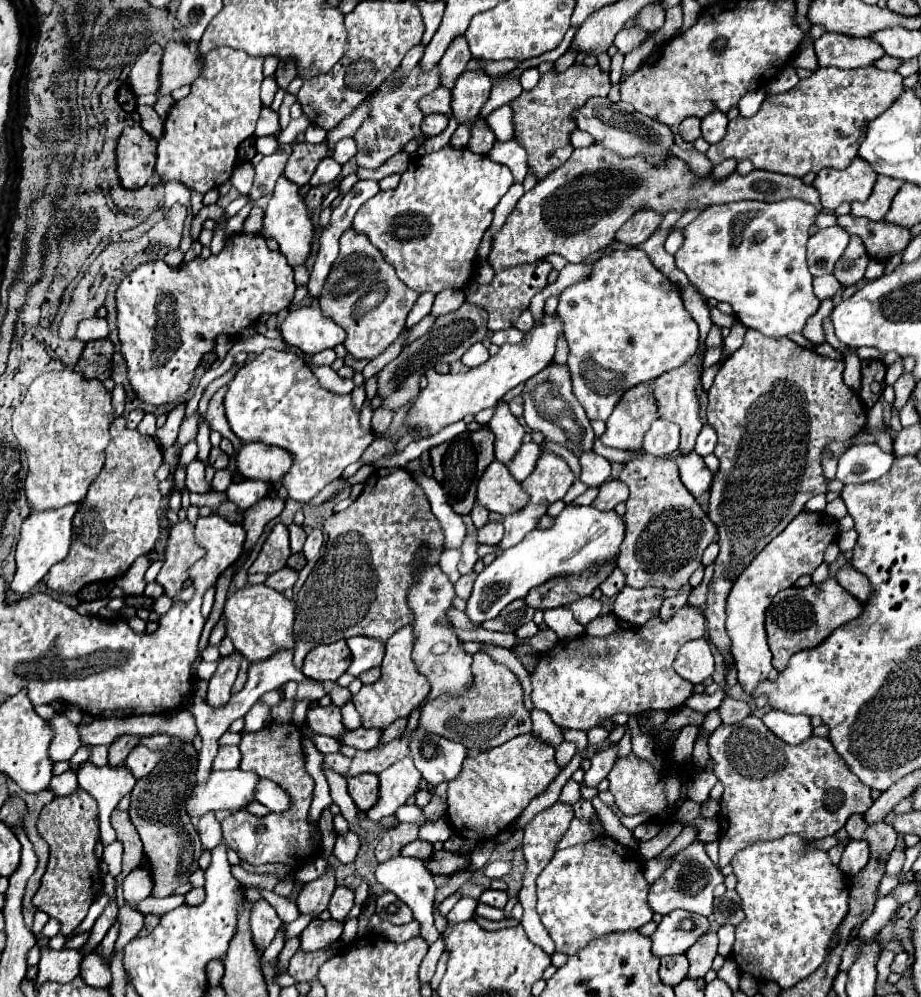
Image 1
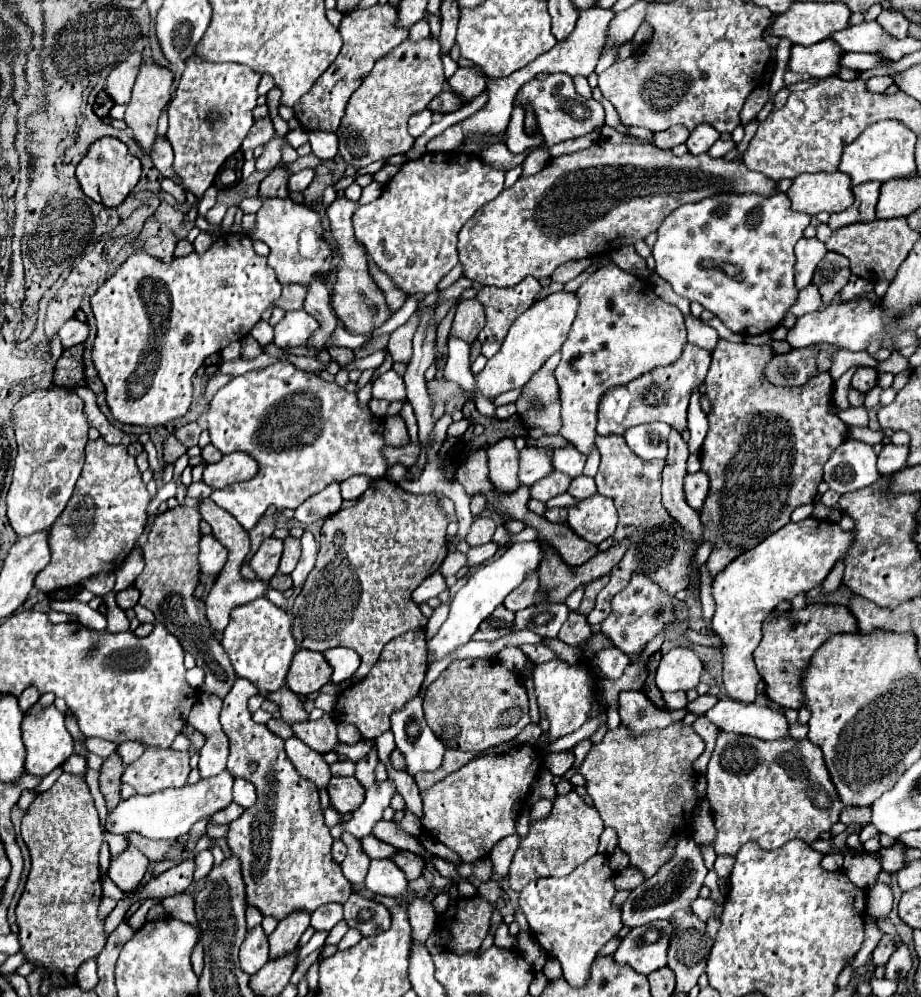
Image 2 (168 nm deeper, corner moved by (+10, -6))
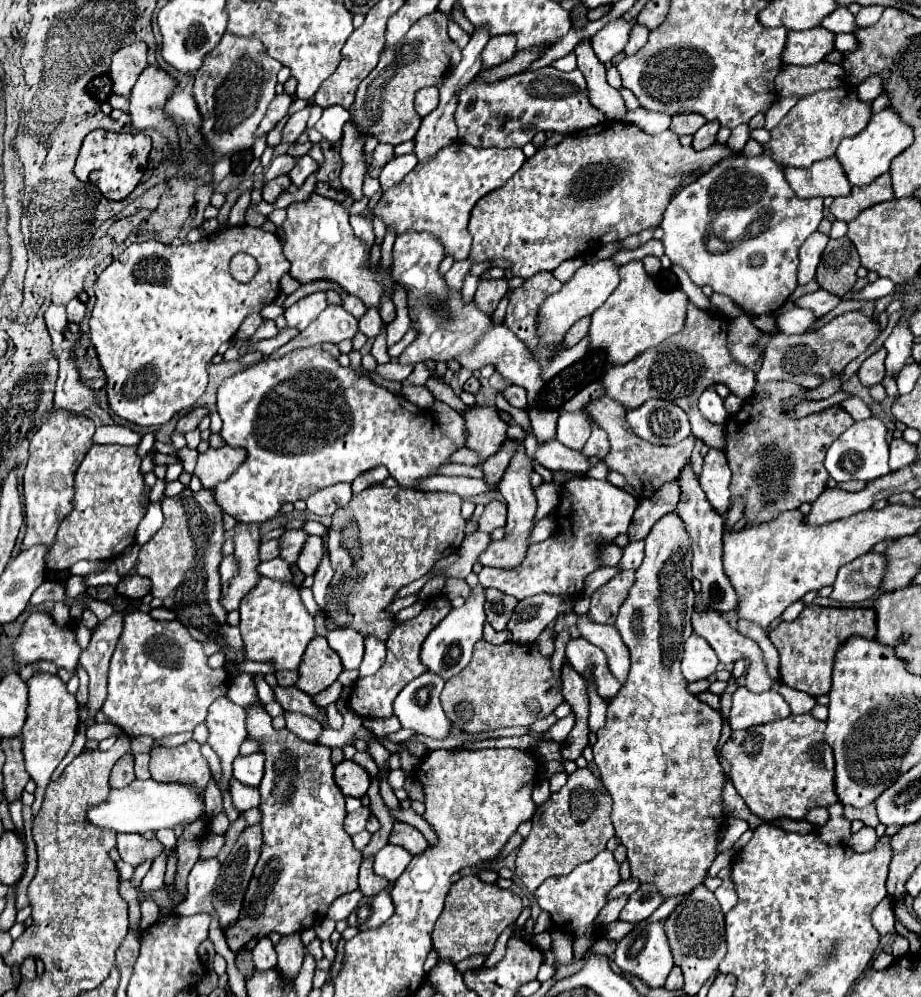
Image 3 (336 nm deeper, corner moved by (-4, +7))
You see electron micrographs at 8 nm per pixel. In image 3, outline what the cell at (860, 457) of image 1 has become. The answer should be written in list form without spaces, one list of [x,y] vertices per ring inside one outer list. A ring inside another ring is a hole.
[[[878,417],[856,421],[830,445],[830,449],[826,451],[824,465],[834,481],[850,481],[850,479],[872,481],[876,477],[888,475],[890,467],[888,467],[888,441],[884,423]]]

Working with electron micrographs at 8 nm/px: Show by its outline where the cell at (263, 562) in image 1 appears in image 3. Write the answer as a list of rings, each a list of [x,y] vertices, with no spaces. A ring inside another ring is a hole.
[[[290,529],[290,531],[284,531],[284,535],[280,537],[280,557],[286,561],[286,563],[296,563],[298,555],[300,555],[300,549],[306,541],[306,533],[304,529]]]

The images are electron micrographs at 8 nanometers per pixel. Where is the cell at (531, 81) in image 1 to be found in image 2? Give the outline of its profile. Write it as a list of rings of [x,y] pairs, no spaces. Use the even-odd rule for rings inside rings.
[[[521,104],[515,105],[512,111],[512,122],[510,122],[510,128],[508,128],[508,140],[506,140],[506,146],[512,154],[520,154],[531,146],[539,146],[536,148],[544,146],[541,134],[539,134],[539,139],[532,139],[525,133],[524,119],[525,110],[523,106]]]

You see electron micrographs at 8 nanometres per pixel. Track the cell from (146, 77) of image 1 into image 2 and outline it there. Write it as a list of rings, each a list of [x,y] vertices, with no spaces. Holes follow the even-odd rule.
[[[134,52],[108,74],[104,90],[114,104],[128,104],[130,92],[134,86],[134,76],[138,74],[140,64],[142,64],[142,58],[138,52]]]

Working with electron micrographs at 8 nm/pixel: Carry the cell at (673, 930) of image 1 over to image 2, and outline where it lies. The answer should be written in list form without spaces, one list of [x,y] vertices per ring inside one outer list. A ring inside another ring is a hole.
[[[658,920],[654,924],[646,924],[642,928],[632,928],[620,942],[618,950],[614,952],[614,962],[616,964],[628,964],[632,966],[638,974],[648,976],[650,972],[666,966],[666,944],[670,938],[670,922],[668,920]],[[648,930],[658,930],[658,940],[654,944],[644,944],[642,936]]]

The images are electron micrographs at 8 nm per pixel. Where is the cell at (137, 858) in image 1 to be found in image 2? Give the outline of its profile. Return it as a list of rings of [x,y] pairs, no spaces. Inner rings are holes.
[[[114,752],[110,754],[104,764],[102,764],[102,770],[100,770],[100,790],[106,798],[106,806],[108,810],[114,808],[114,804],[118,804],[120,800],[120,778],[124,774],[124,764],[120,760],[120,756]]]

